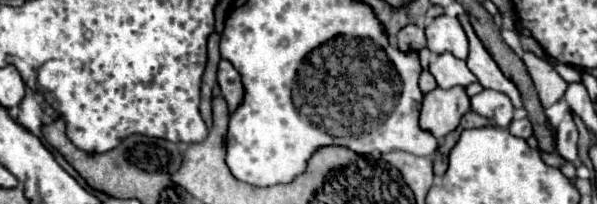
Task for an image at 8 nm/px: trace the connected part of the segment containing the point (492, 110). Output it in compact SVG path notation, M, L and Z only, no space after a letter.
M484 89L482 93L474 95L470 99L470 103L472 103L472 111L476 111L478 115L484 115L486 119L494 121L502 129L506 129L512 121L514 107L512 107L510 99L504 93Z

